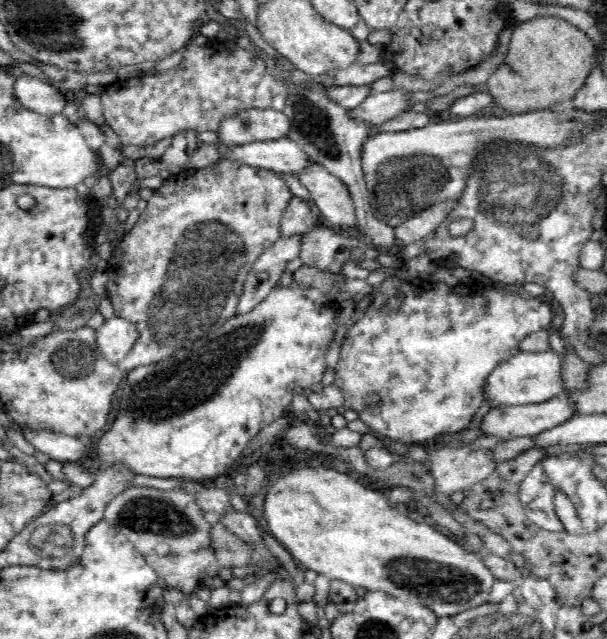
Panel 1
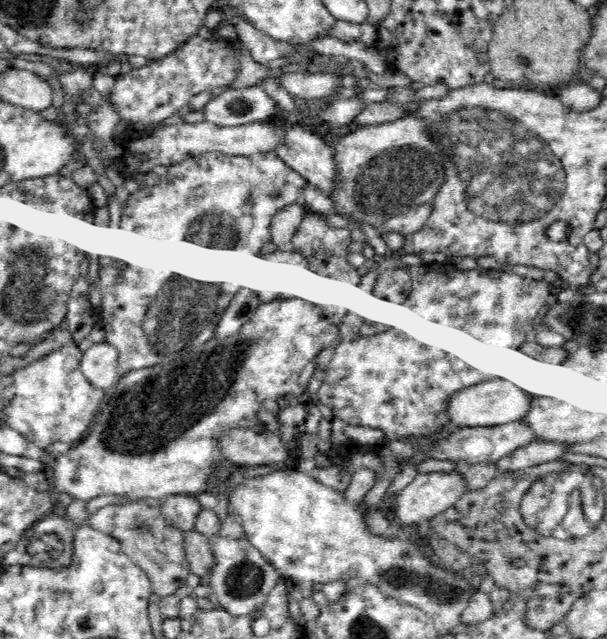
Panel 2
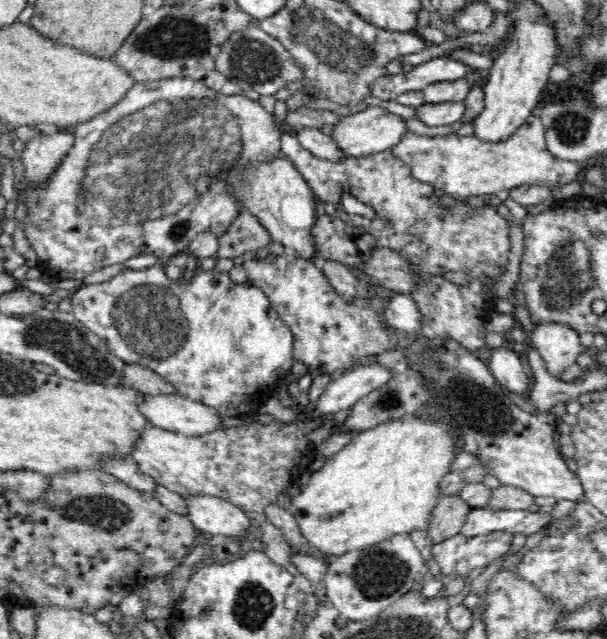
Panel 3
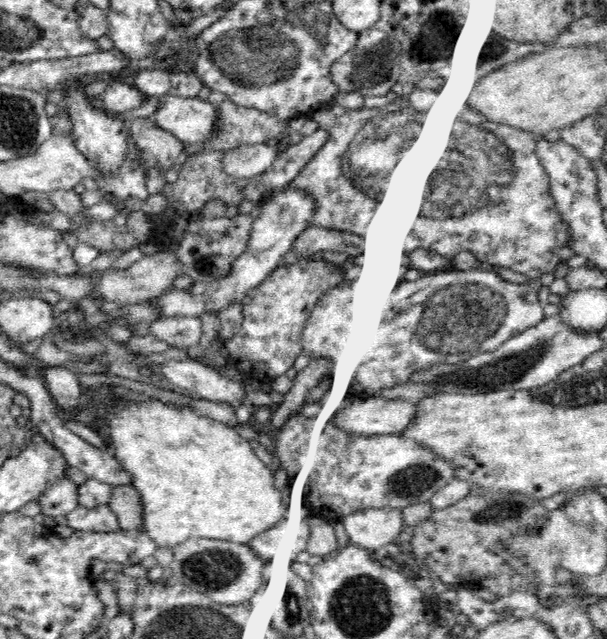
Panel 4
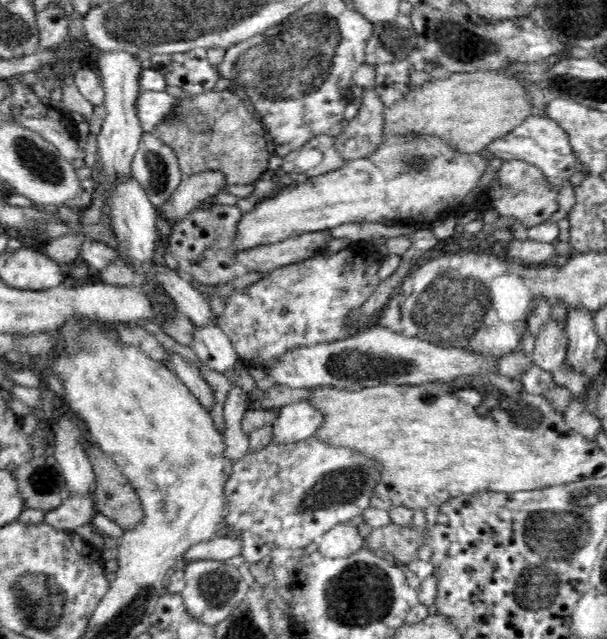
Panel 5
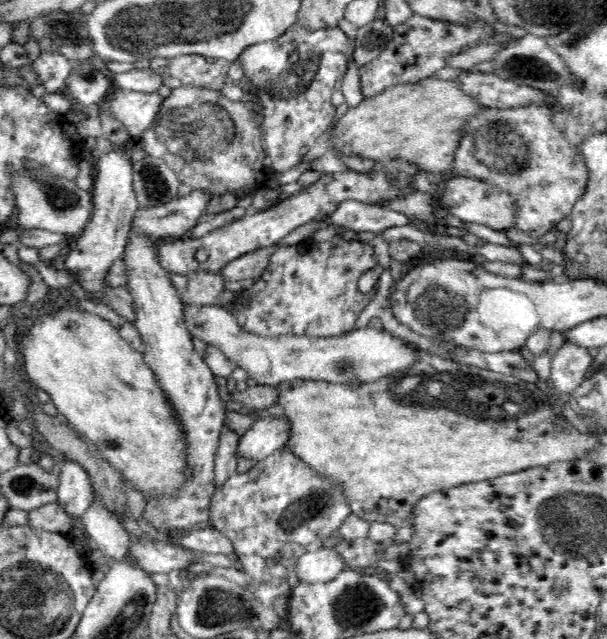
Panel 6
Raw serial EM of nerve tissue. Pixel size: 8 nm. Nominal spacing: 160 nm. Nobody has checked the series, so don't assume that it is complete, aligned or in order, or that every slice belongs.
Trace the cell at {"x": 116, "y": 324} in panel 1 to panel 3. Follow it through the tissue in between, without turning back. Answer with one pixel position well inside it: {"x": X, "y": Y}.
{"x": 505, "y": 368}

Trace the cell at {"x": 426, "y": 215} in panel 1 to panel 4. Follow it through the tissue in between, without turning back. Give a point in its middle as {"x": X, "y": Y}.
{"x": 315, "y": 239}

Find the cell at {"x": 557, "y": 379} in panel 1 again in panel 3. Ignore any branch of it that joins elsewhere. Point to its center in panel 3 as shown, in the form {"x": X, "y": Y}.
{"x": 179, "y": 415}

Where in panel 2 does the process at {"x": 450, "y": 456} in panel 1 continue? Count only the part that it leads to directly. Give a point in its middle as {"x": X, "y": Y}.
{"x": 428, "y": 495}

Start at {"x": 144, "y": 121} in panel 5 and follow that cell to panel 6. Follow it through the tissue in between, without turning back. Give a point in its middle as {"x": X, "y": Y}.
{"x": 137, "y": 110}

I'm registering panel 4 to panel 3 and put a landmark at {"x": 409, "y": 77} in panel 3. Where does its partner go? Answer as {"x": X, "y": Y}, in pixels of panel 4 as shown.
{"x": 187, "y": 69}

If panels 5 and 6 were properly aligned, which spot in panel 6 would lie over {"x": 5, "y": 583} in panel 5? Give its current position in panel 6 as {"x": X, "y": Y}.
{"x": 11, "y": 585}

